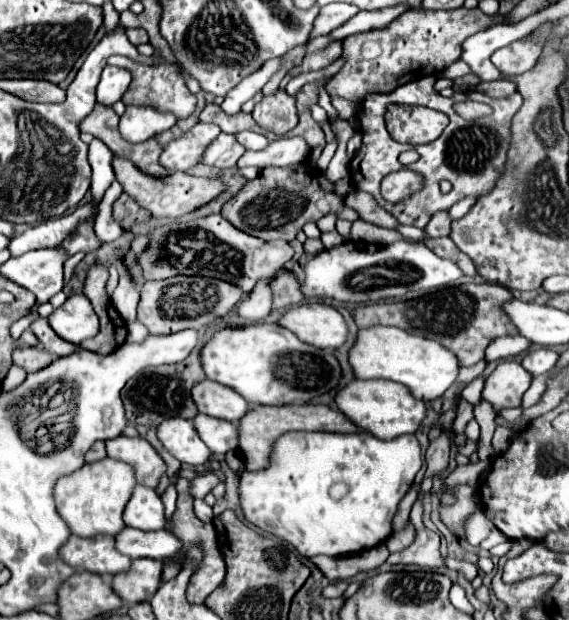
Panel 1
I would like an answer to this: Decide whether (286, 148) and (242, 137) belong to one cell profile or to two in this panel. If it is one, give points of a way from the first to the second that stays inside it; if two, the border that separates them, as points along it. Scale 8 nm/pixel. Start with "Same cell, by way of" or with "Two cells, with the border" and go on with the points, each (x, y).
Two cells, with the border (245, 150), (261, 151), (263, 148), (266, 148), (269, 145), (270, 139)

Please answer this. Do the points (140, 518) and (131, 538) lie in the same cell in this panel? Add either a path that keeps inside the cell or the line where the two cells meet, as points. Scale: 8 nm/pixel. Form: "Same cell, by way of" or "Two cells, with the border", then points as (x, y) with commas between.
Two cells, with the border (125, 526), (141, 529), (142, 531), (159, 531), (165, 529)

